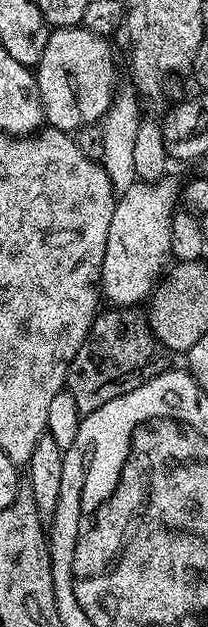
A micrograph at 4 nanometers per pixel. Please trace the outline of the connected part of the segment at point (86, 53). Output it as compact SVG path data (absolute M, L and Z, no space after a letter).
M81 26L56 28L51 31L48 46L44 46L44 54L36 66L42 115L49 127L74 134L78 129L89 124L98 124L103 119L120 88L118 64L114 61L114 52L110 49L110 43L107 37L92 34Z

